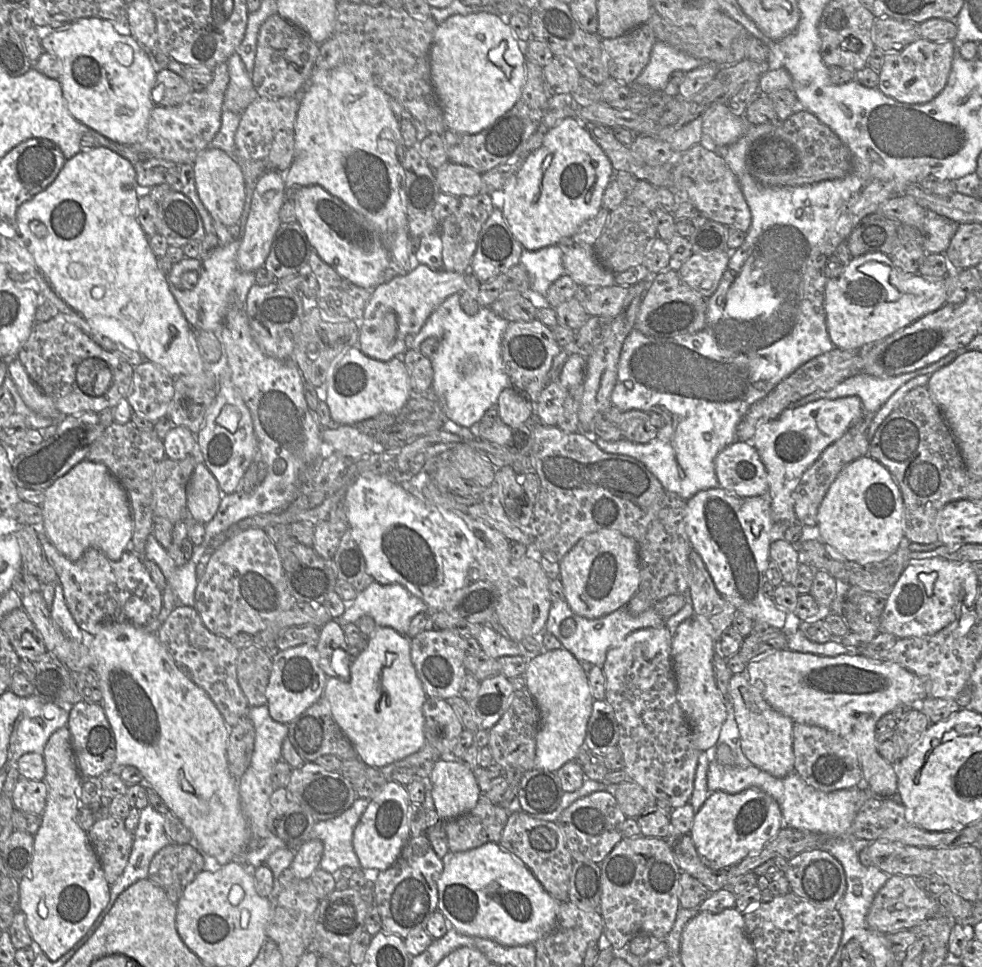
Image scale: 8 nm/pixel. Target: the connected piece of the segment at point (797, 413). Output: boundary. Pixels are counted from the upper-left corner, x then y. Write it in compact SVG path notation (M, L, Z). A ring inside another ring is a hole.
M857 396L837 399L819 399L803 406L787 408L776 419L759 426L750 443L758 452L768 476L773 522L798 521L794 512L793 491L803 473L819 458L822 452L839 439L858 419L863 411Z

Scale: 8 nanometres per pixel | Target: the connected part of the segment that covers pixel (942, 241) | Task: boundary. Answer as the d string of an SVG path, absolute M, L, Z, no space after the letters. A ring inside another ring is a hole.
M929 212L924 223L925 243L923 248L927 253L945 253L956 233L958 224L954 221Z

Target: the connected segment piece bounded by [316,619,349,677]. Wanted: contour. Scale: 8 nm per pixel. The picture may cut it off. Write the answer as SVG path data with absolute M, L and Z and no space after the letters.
M331 619L320 628L316 650L319 654L319 665L327 677L337 676L331 665L333 651L337 648L348 651L348 647L345 642L343 626L341 626L337 620Z

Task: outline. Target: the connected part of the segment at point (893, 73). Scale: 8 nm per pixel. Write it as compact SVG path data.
M919 37L900 51L885 53L877 88L901 103L923 104L931 101L948 81L955 48L954 41L934 42Z

